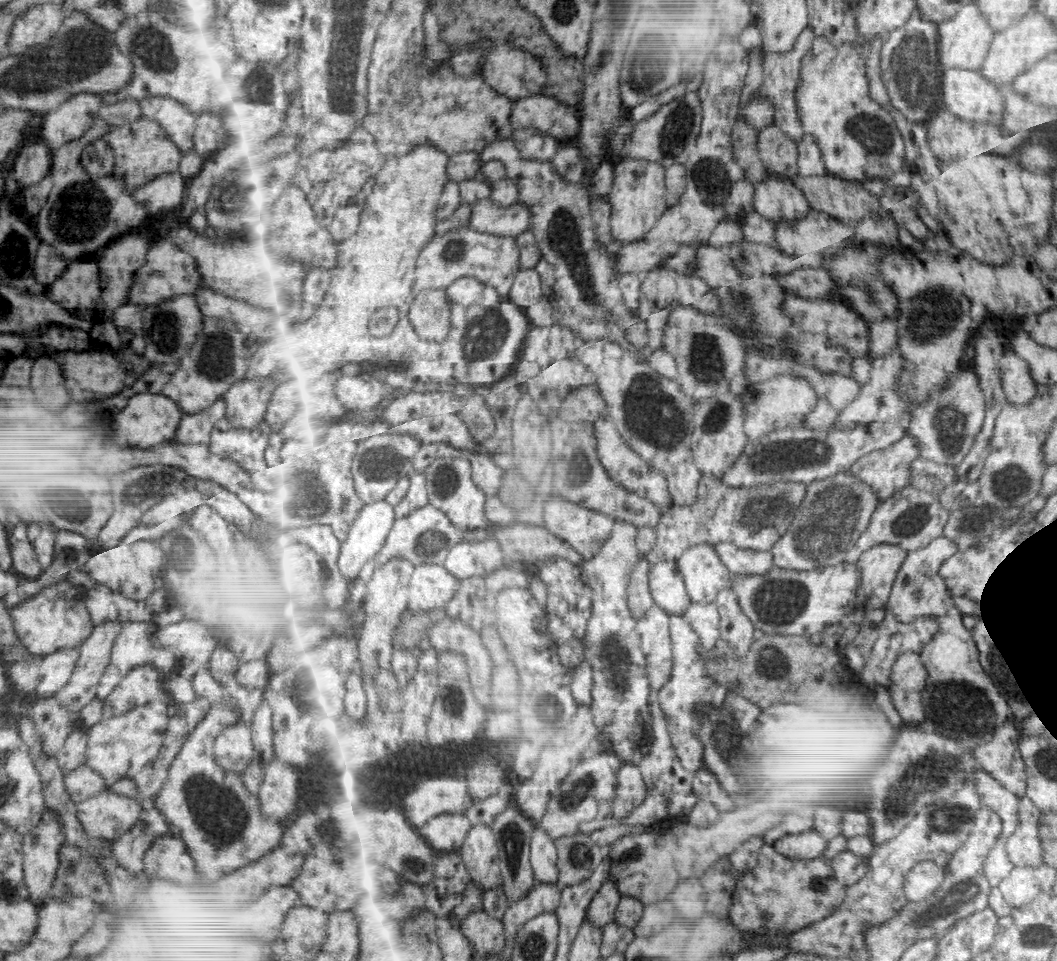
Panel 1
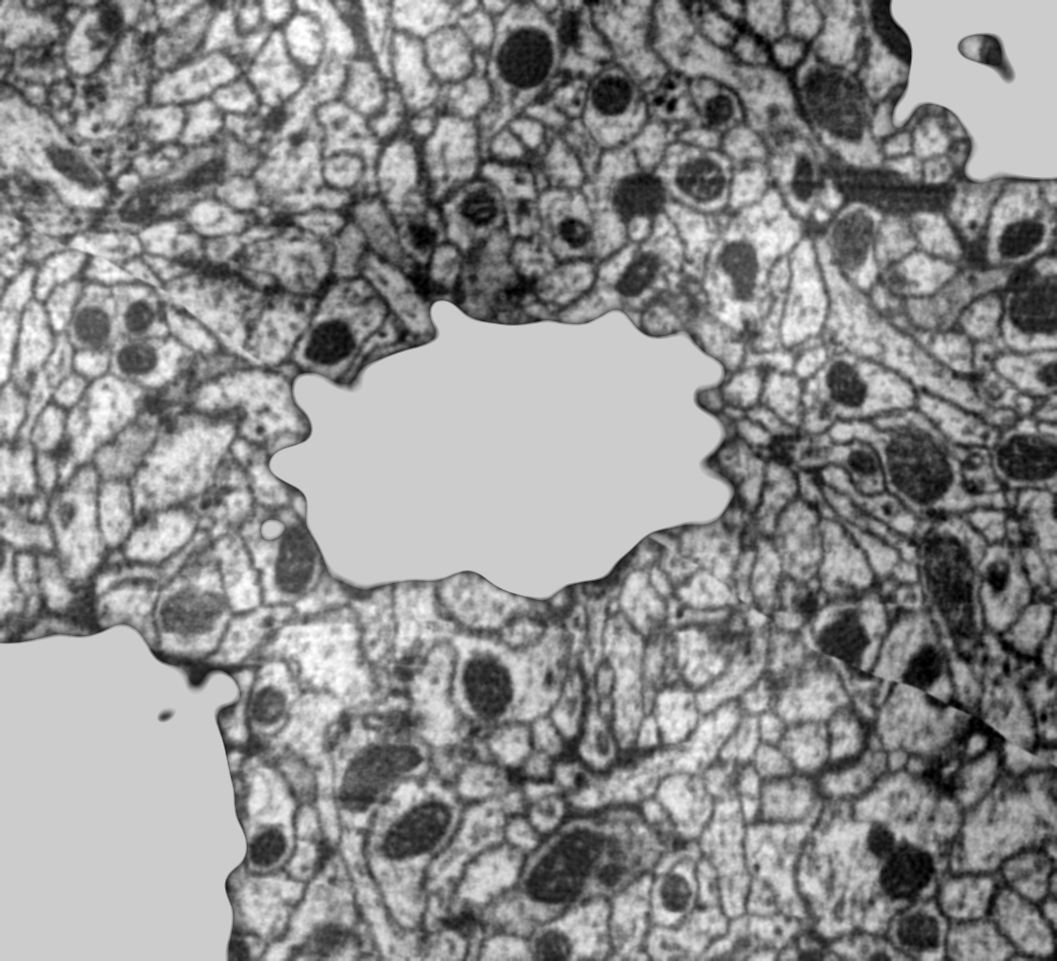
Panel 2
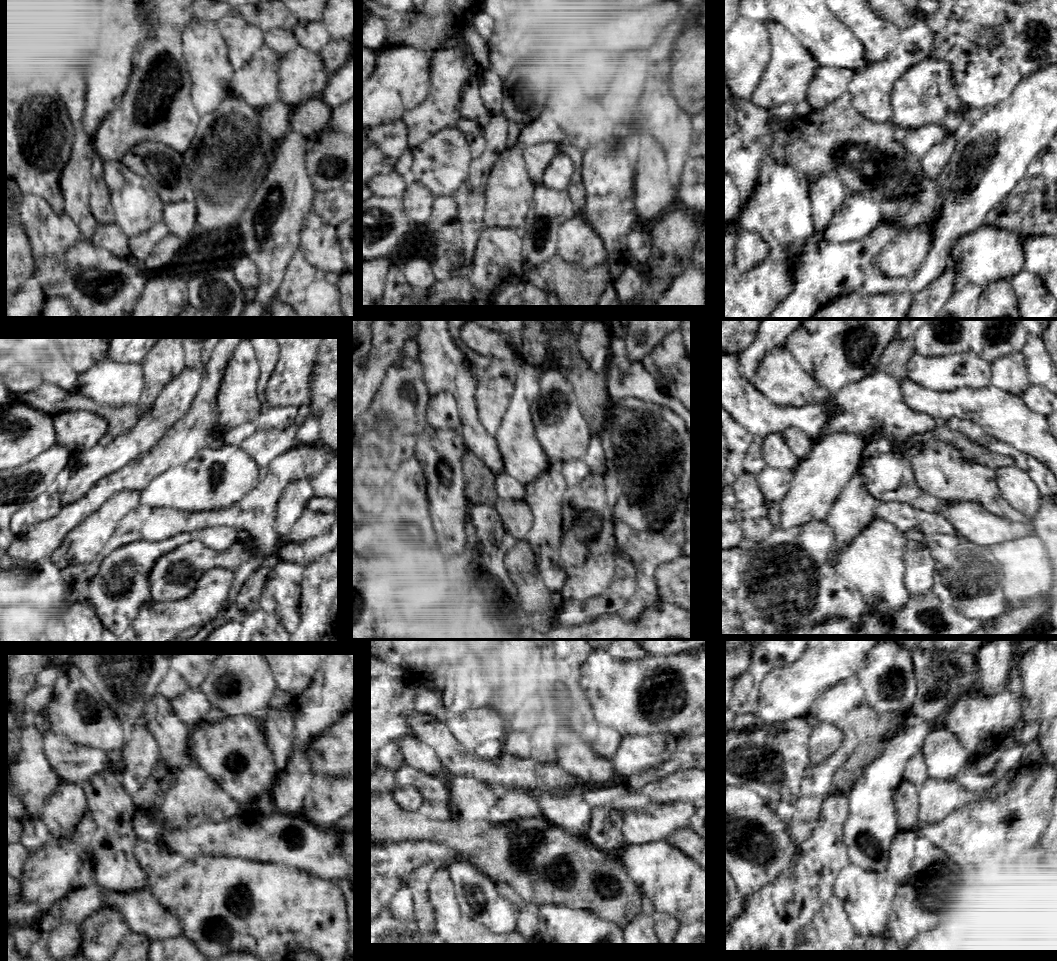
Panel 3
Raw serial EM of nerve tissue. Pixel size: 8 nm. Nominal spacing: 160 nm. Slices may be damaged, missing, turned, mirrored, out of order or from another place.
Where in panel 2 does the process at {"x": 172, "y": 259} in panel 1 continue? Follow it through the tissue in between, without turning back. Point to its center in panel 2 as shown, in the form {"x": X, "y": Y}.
{"x": 191, "y": 613}

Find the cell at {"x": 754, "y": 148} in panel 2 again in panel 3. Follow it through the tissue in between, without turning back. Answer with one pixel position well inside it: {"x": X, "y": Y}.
{"x": 335, "y": 206}

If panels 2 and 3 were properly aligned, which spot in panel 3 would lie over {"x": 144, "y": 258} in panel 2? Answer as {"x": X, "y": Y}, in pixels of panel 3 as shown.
{"x": 922, "y": 266}

